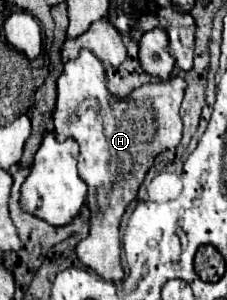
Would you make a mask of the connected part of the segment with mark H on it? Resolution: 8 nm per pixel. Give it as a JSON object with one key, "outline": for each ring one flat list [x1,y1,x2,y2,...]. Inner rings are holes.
{"outline":[[82,49,82,53,74,59,64,63,64,71,58,77,58,97,56,97,56,109,54,109,54,133,58,141,64,141,68,137,76,139,80,145,78,155,78,173,80,179,88,185,88,197,86,205,90,209,90,233,86,239,82,239,76,245,78,259,96,271,100,277,108,281,120,281,124,277,122,263,120,263,120,219,130,205,130,201,136,197,138,187,142,185,148,169,152,167,158,153,176,149,176,145,182,139,182,119,178,115,186,81,180,77,170,77,160,83,148,83,136,91,130,93,128,99,114,99,106,89,106,73,98,57,90,53,88,49]]}

